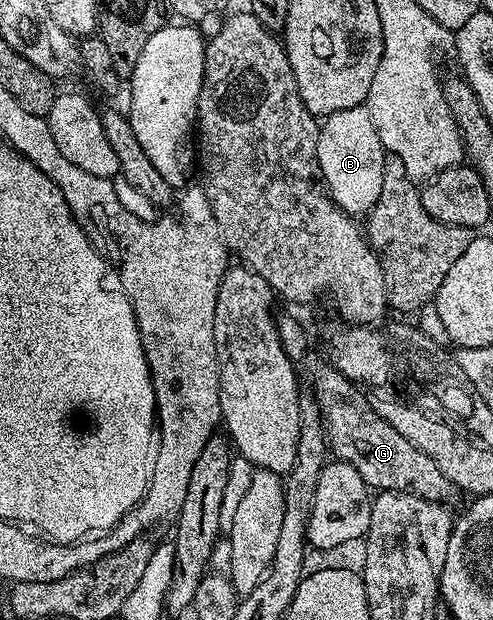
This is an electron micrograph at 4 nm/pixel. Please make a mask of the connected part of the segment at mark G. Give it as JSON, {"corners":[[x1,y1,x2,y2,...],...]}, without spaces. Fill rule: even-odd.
{"corners":[[330,365,315,367,311,371,315,378,316,402,323,413,323,421,327,429,329,451,338,462,353,465,368,487,376,492,397,491,408,495,416,495,429,503,446,504,447,499,457,495,457,488,417,449,417,445,409,445,385,417,375,412,375,404,362,395,360,388,346,379]]}

